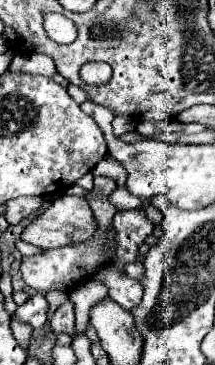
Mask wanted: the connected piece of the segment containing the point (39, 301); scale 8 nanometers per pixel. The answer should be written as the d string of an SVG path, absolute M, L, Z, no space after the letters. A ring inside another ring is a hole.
M35 294L17 308L17 318L21 322L29 324L31 328L41 328L47 322L47 310L49 310L49 304L47 304L45 296Z

